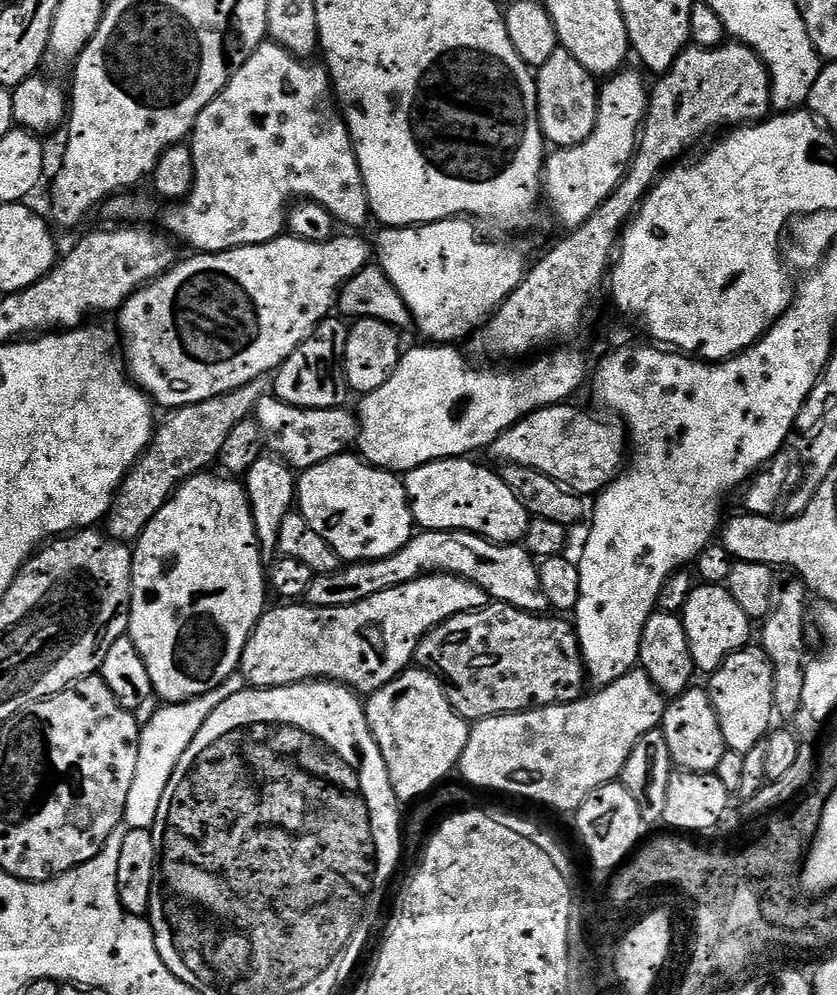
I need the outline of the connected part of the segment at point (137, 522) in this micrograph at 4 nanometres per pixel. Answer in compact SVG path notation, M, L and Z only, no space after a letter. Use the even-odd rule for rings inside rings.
M260 376L233 392L206 398L206 402L194 402L184 408L171 409L165 415L168 417L155 425L152 443L125 476L119 492L112 499L106 517L107 535L121 542L139 540L154 514L166 506L168 499L185 480L199 476L201 472L211 469L212 463L215 465L219 461L220 451L226 446L226 438L230 438L230 430L234 430L238 422L249 419L255 413L258 402L269 392L269 377Z

